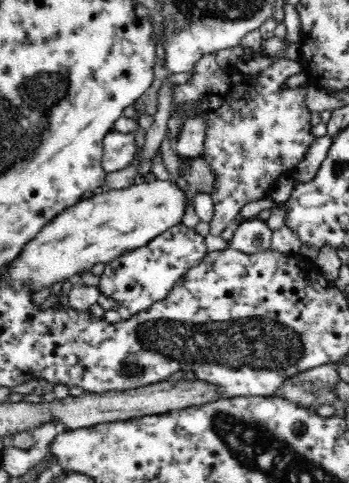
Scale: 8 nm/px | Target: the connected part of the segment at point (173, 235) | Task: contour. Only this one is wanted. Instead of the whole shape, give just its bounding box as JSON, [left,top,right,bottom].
[97,222,207,318]

